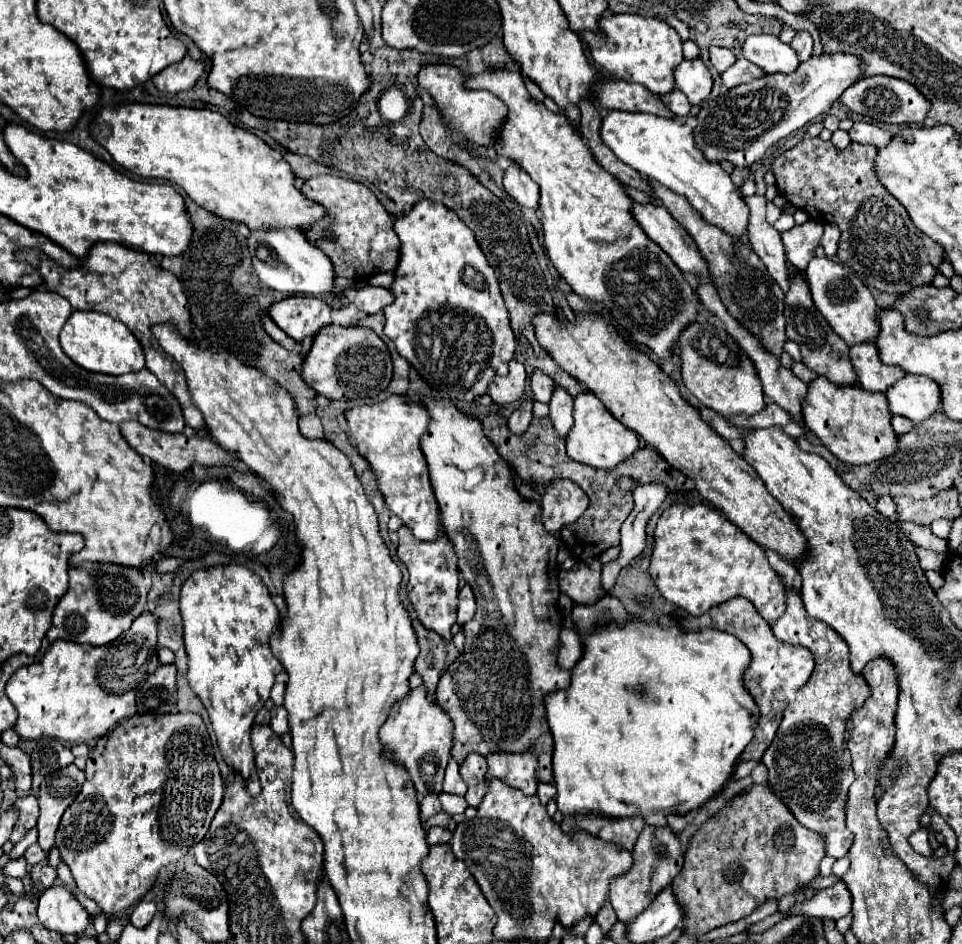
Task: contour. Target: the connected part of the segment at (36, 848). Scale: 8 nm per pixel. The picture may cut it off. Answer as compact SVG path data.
M36 843L36 845L30 845L30 847L26 849L24 857L26 857L28 865L36 865L36 863L40 863L42 859L46 859L46 857L48 857L48 853L46 853L46 851L42 851L42 849L40 849L40 845Z

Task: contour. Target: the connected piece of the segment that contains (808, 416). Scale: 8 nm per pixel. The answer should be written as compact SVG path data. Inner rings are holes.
M816 377L812 383L808 383L808 393L802 401L802 421L814 433L824 447L828 447L842 463L850 465L860 465L860 463L870 463L882 457L890 457L896 447L898 447L898 437L890 425L892 413L888 411L888 401L884 393L870 393L864 391L862 387L844 387L844 385L834 385L826 377Z

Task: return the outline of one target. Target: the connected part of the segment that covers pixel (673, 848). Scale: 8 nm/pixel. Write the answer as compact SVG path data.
M644 825L634 849L632 849L634 865L626 875L614 877L610 881L610 903L622 923L628 923L632 917L636 917L642 909L646 909L654 897L672 883L672 879L678 875L678 871L684 865L682 857L682 845L678 835L670 827L650 827Z

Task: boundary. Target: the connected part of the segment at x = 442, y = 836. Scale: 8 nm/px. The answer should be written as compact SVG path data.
M430 827L426 833L426 841L428 845L440 845L440 843L448 843L452 837L452 833L448 829L442 827Z

